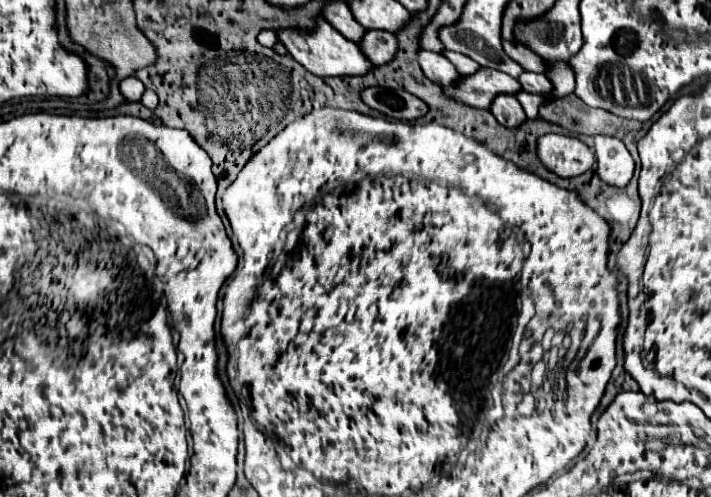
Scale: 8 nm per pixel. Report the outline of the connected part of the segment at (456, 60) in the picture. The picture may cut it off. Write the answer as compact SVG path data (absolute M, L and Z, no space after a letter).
M446 51L444 55L450 57L450 61L458 67L458 71L460 71L462 75L472 75L472 73L476 73L476 71L480 69L480 65L478 65L474 59L466 57L466 55L460 55L460 53L454 53L454 51Z

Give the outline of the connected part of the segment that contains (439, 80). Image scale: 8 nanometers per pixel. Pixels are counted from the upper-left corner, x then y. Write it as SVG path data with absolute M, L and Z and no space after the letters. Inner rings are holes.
M420 49L418 55L416 55L416 61L420 63L424 75L430 81L434 81L436 85L450 87L450 85L456 85L458 83L458 75L460 73L456 71L456 67L444 55L438 55L438 53Z

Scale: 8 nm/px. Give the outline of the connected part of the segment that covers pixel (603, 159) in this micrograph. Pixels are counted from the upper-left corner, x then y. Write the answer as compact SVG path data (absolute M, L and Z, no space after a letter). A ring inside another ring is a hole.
M594 137L594 151L598 161L598 175L604 183L614 187L626 187L634 173L634 159L616 137Z

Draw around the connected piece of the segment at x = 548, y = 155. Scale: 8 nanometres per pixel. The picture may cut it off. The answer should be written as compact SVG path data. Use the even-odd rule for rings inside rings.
M544 135L538 139L538 155L542 163L560 177L578 177L594 163L594 153L582 141L564 135Z

